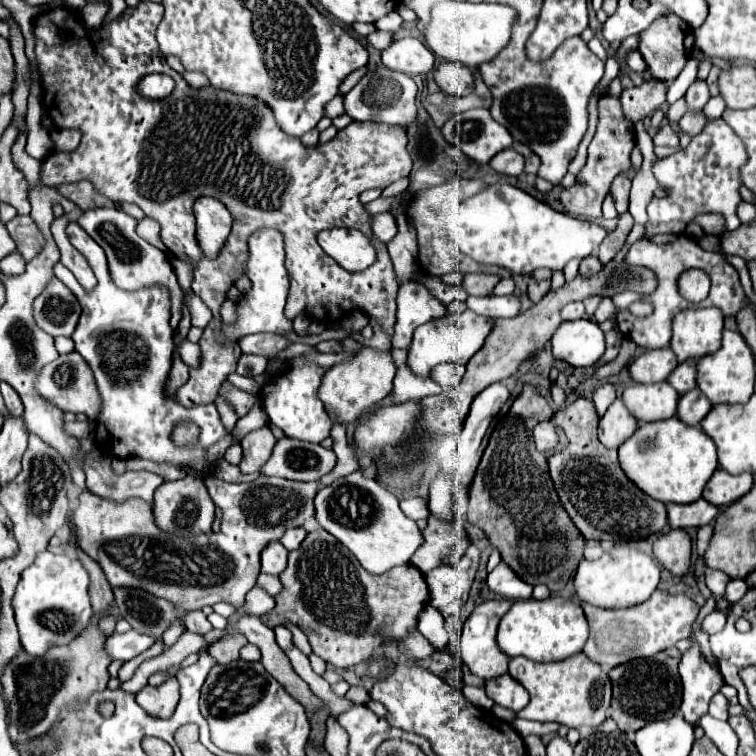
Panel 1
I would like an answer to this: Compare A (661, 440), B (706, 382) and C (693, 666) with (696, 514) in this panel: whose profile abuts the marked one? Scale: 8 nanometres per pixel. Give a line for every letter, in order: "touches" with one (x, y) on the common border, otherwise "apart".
A: touches (683, 503)
B: apart
C: apart

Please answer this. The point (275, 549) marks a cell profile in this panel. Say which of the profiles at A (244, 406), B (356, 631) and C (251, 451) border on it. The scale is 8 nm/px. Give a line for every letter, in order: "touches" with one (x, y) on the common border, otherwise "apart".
A: apart
B: touches (286, 564)
C: apart

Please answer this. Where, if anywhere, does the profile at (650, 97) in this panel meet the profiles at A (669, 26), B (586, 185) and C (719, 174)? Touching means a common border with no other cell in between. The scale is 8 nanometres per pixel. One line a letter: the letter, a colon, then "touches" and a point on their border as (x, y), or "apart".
A: touches (659, 80)
B: touches (623, 113)
C: apart

